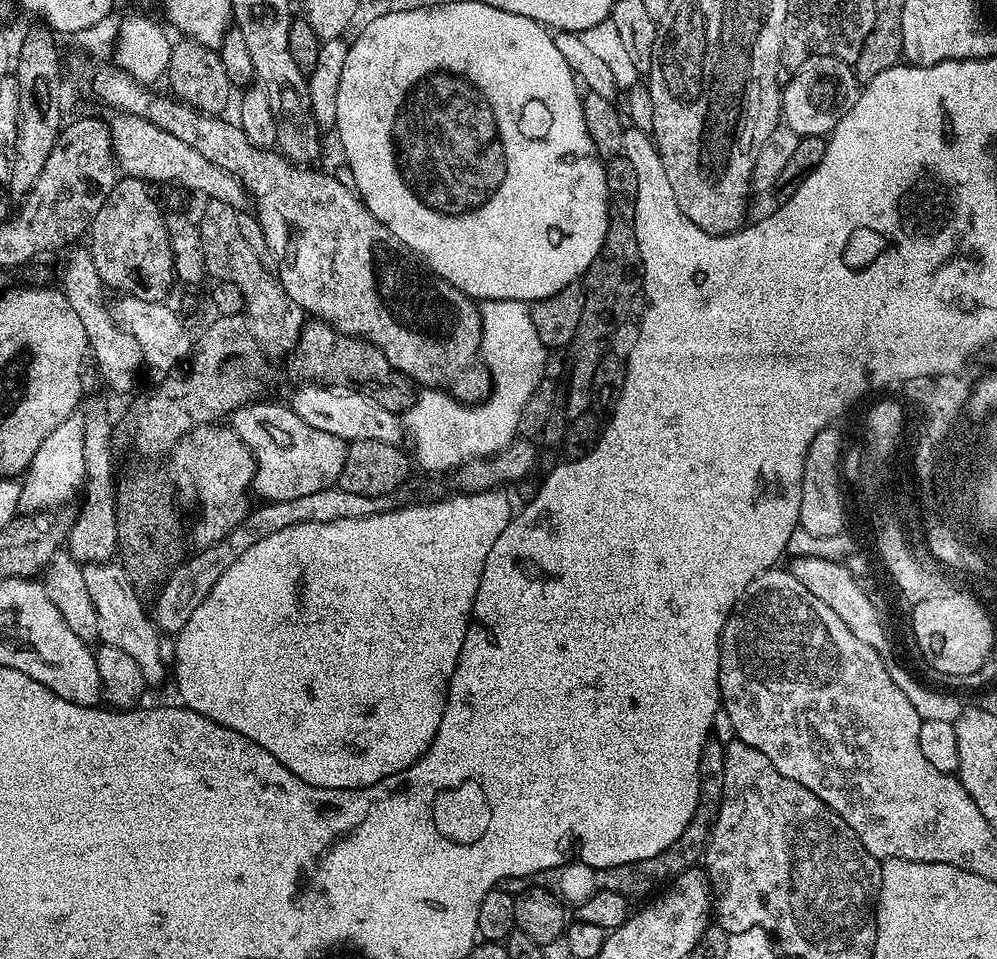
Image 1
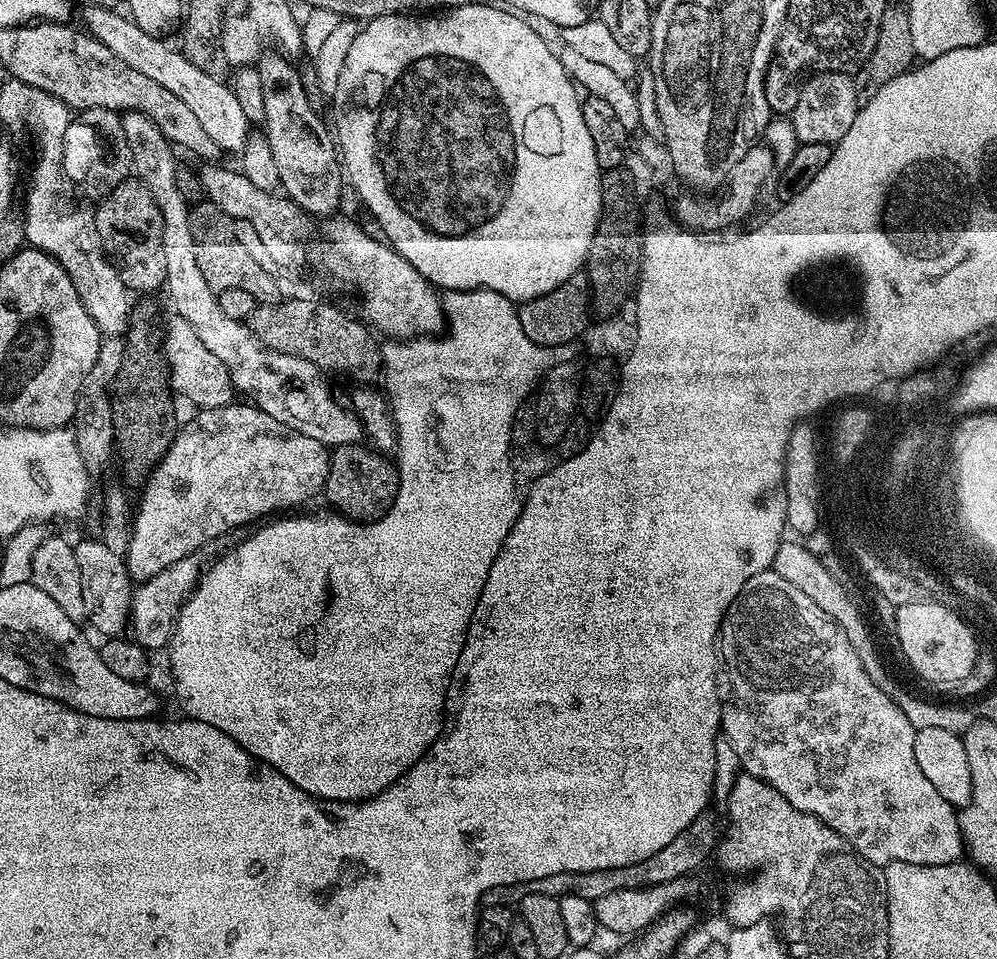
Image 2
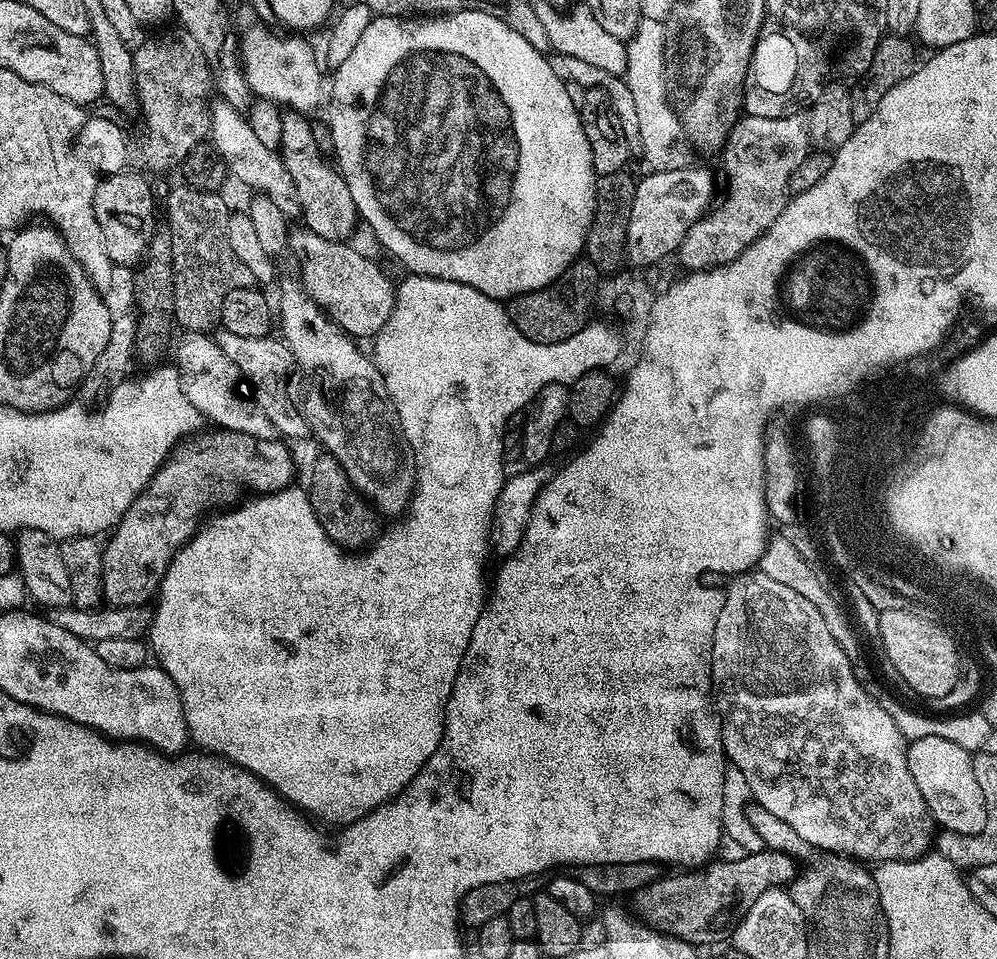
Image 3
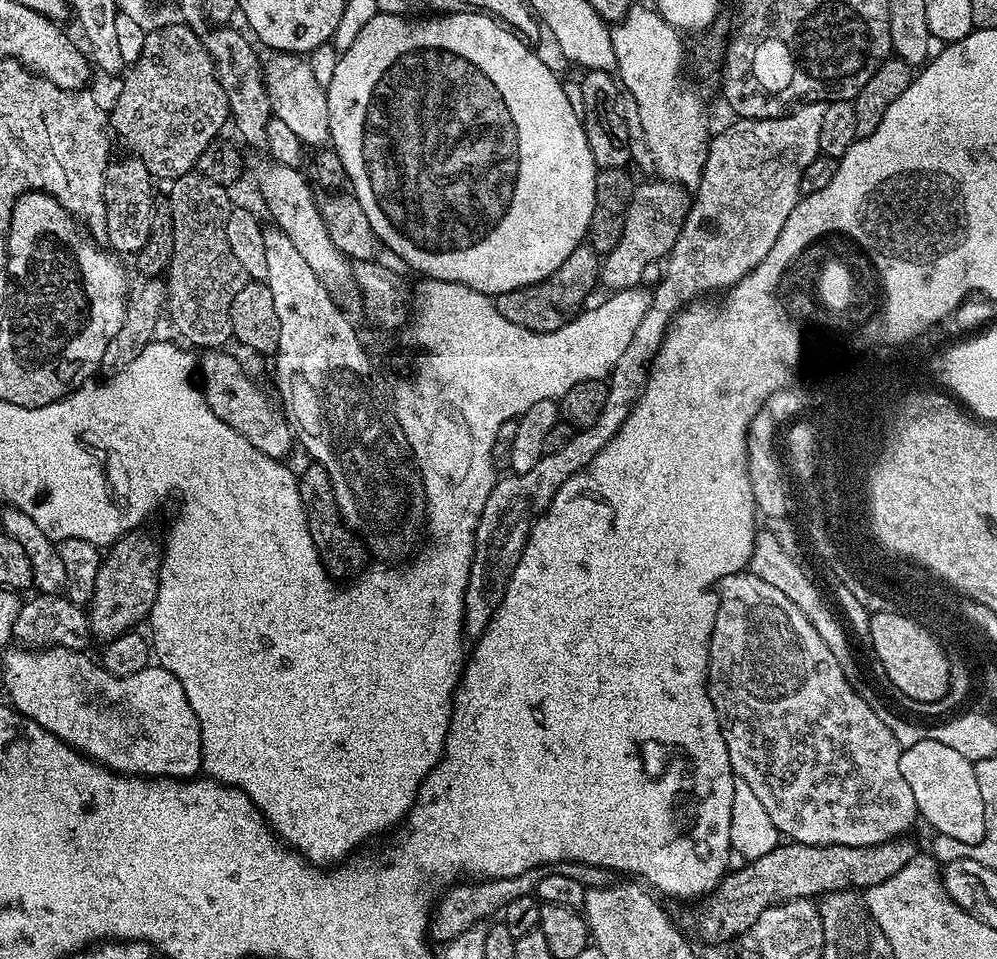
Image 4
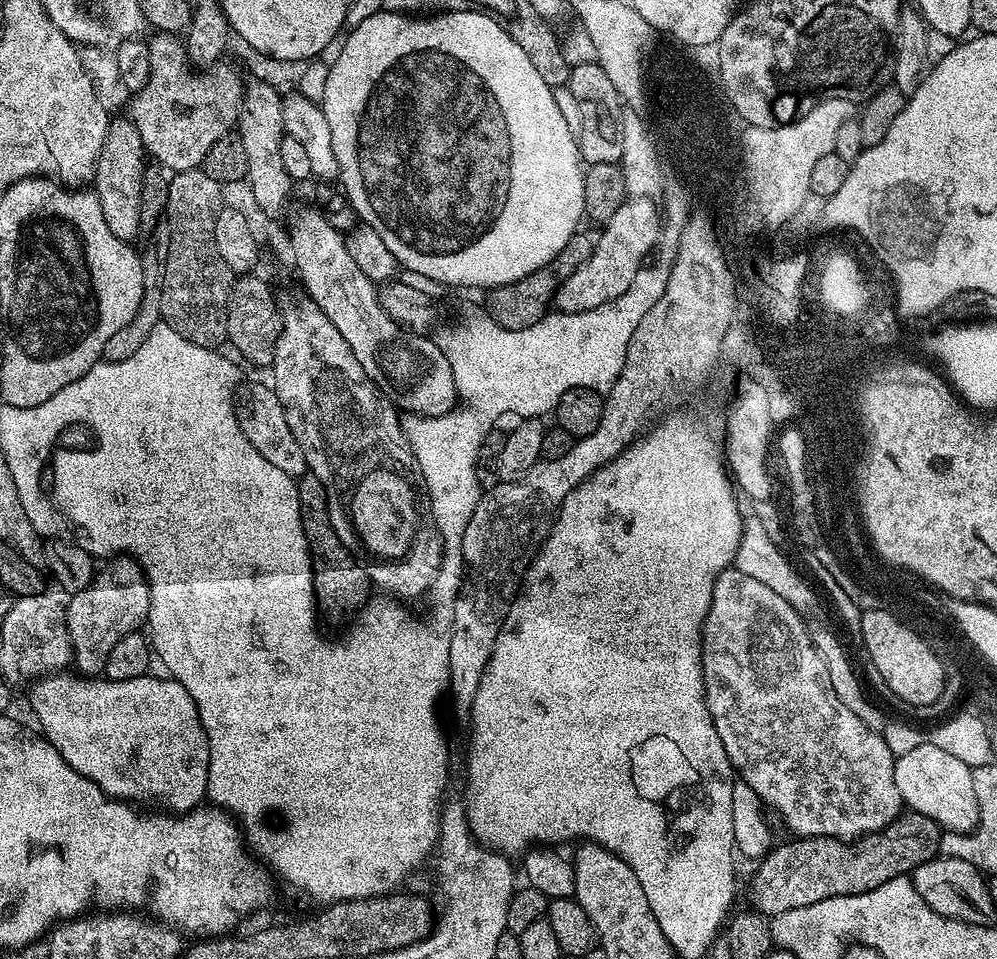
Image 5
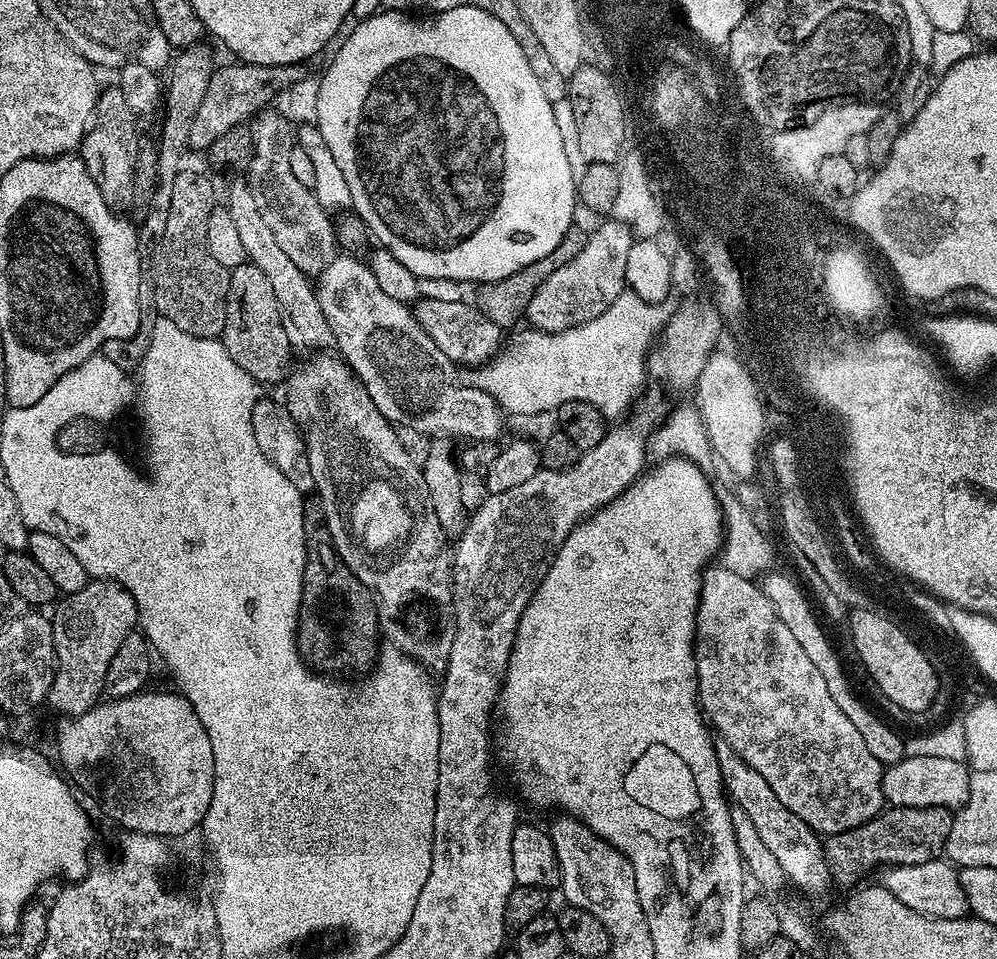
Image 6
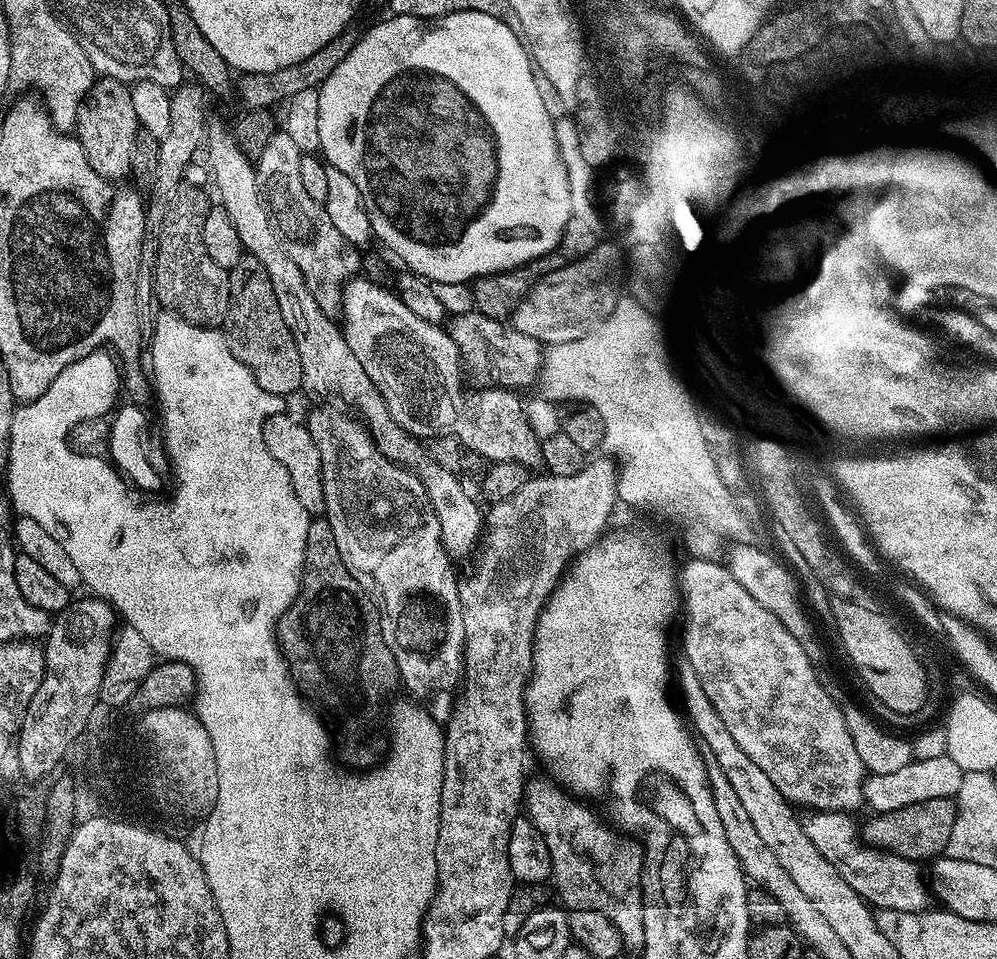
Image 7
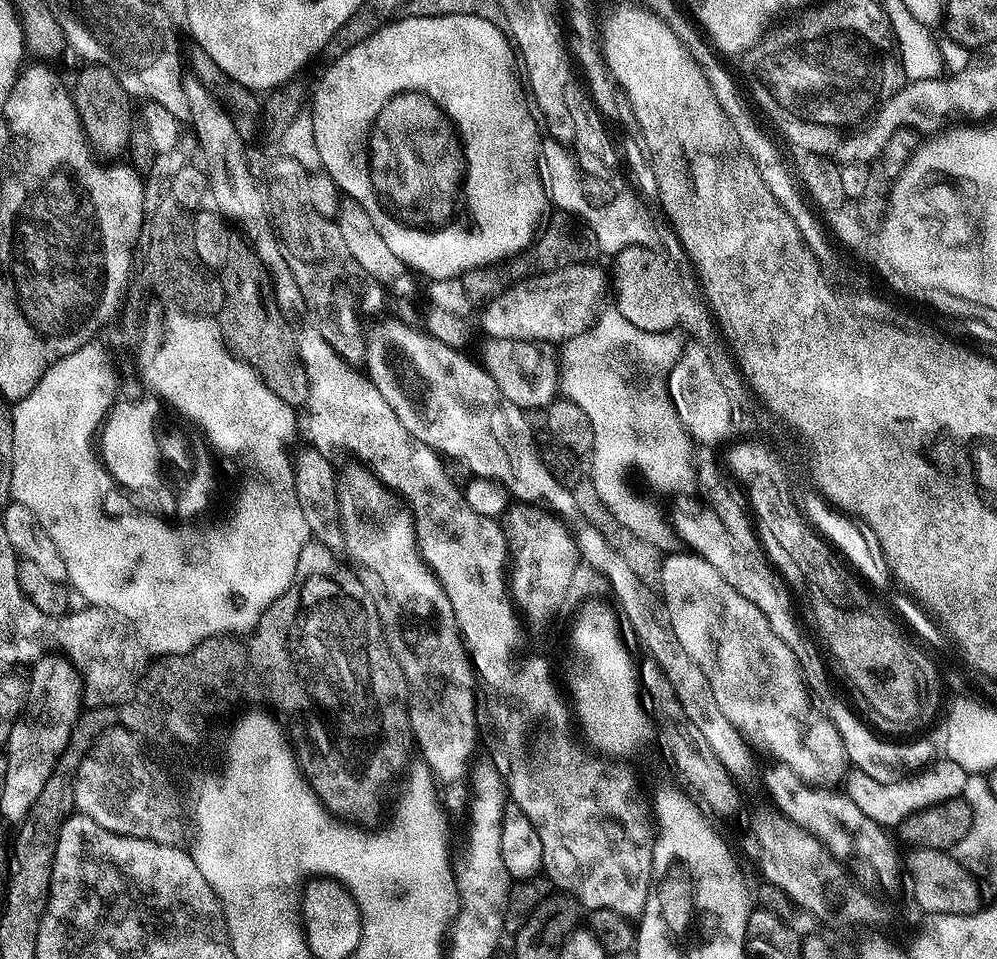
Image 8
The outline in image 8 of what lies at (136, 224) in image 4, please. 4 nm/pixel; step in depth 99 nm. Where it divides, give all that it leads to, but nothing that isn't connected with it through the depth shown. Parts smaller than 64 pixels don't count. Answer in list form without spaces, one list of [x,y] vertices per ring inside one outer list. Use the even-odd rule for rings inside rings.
[[[88,64],[77,74],[76,85],[73,83],[70,91],[80,115],[84,132],[88,136],[88,143],[92,145],[93,149],[97,153],[123,153],[128,147],[130,130],[134,123],[134,117],[132,117],[133,101],[126,89],[118,82],[118,78],[114,78],[111,70],[100,64]]]

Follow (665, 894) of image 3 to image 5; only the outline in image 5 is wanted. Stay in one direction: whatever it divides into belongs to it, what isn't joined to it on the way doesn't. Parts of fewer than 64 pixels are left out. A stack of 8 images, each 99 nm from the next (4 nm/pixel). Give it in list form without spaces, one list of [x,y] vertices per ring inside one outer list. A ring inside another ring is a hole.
[[[911,810],[905,811],[903,814],[897,816],[894,822],[890,822],[882,830],[871,832],[869,836],[857,836],[854,840],[835,840],[833,836],[809,836],[807,838],[792,838],[789,844],[777,843],[775,847],[763,859],[759,861],[760,869],[756,872],[756,877],[752,880],[752,904],[753,909],[759,910],[765,917],[771,918],[782,914],[786,910],[794,910],[802,906],[810,906],[814,902],[822,902],[826,898],[838,898],[839,896],[853,896],[854,894],[866,894],[870,890],[874,890],[878,886],[882,886],[886,882],[890,882],[899,876],[908,876],[918,866],[930,863],[935,860],[940,852],[940,837],[942,829],[939,824],[934,823],[930,818],[926,818],[922,814],[913,812]]]

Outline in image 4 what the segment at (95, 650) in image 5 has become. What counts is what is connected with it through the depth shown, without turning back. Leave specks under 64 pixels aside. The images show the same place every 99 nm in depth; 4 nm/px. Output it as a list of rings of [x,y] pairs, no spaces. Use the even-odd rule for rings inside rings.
[[[139,531],[129,532],[103,553],[98,578],[94,582],[94,594],[86,605],[88,631],[100,642],[133,631],[151,617],[158,594],[162,548],[159,543],[140,535]]]

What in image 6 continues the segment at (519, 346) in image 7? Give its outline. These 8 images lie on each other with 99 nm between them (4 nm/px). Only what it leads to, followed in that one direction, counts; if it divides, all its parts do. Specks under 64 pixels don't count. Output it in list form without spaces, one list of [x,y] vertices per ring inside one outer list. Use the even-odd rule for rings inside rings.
[[[420,298],[415,301],[414,315],[416,321],[434,338],[438,350],[451,358],[457,366],[472,364],[479,366],[492,359],[501,351],[500,336],[502,330],[486,314],[482,314],[472,302],[434,302]]]

